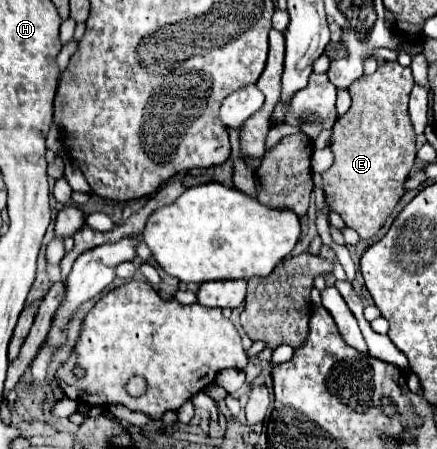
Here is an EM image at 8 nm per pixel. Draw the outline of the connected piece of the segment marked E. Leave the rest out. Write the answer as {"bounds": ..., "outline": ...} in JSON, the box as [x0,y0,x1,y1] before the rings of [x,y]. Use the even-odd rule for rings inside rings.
{"bounds":[322,63,416,239],"outline":[[[382,63],[376,73],[362,75],[354,85],[350,85],[348,93],[352,97],[350,109],[338,117],[334,125],[332,135],[332,153],[334,153],[334,165],[322,173],[324,177],[324,191],[328,197],[328,205],[332,211],[340,213],[344,223],[360,233],[362,239],[368,239],[376,235],[376,231],[382,227],[386,217],[396,207],[398,199],[404,193],[404,181],[408,179],[414,159],[416,159],[416,133],[410,125],[410,113],[408,113],[408,97],[414,87],[412,71],[408,67],[402,67],[400,63]]]}

